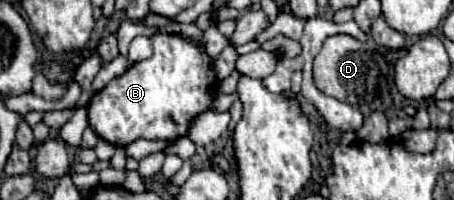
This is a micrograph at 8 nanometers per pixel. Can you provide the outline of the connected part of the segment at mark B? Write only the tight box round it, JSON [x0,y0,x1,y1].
[89,34,217,146]

